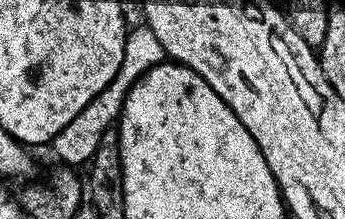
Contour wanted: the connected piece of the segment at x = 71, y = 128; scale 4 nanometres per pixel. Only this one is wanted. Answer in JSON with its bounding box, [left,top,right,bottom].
[50,24,165,166]

